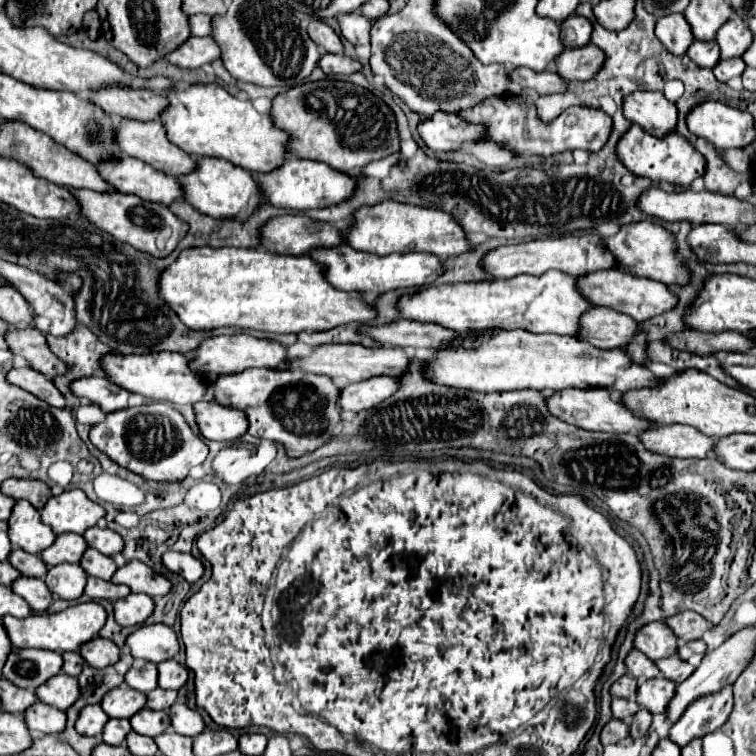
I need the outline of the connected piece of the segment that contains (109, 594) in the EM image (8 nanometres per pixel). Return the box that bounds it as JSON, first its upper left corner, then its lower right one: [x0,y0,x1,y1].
[84,577,130,601]

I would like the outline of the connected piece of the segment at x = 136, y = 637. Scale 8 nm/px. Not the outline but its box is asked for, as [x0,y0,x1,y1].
[126,623,180,663]

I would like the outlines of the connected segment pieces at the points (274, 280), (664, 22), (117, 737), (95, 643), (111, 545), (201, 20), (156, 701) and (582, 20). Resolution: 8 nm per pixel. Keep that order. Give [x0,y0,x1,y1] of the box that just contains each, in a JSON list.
[[158,247,374,333],[656,13,692,55],[102,719,130,745],[78,637,120,669],[84,525,122,555],[188,13,210,35],[146,689,176,709],[560,15,592,49]]

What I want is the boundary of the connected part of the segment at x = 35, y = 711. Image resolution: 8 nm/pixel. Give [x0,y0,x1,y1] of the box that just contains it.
[24,703,66,733]

